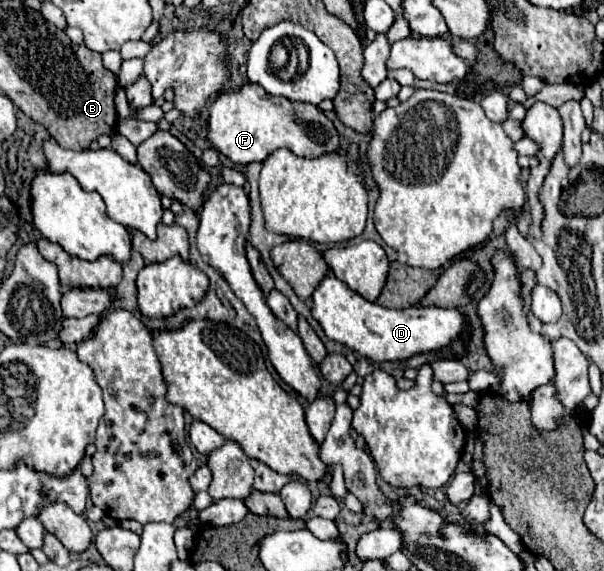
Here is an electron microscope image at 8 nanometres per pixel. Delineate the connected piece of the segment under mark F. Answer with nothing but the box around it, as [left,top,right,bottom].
[209,84,339,166]

